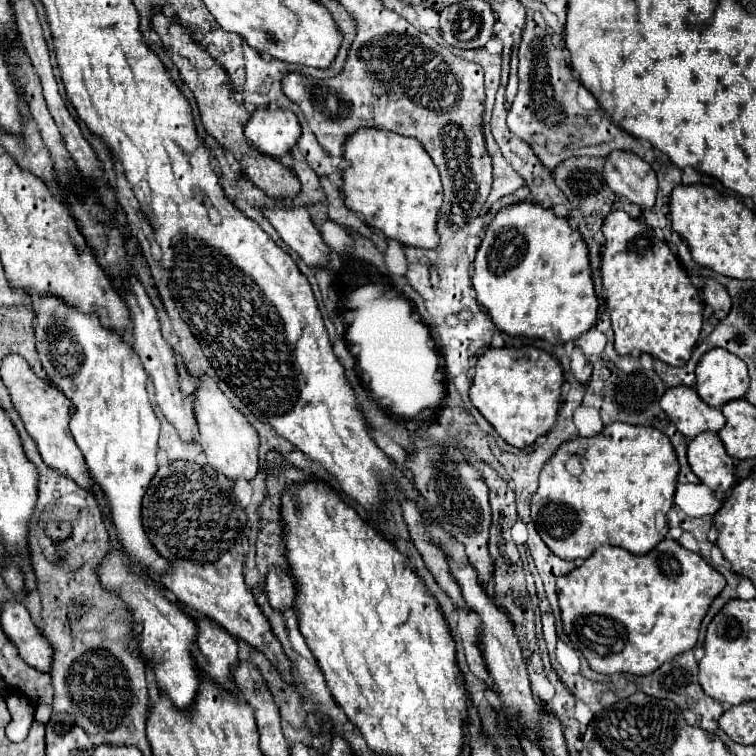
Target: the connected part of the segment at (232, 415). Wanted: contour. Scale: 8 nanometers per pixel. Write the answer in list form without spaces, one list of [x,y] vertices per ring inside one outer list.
[[[199,375],[197,379],[197,389],[193,393],[195,401],[195,419],[197,419],[197,429],[199,429],[199,443],[207,455],[207,461],[211,467],[217,467],[227,479],[253,479],[259,471],[259,437],[253,425],[247,421],[247,417],[231,405],[231,401],[223,395],[223,391],[217,387],[217,383],[207,377]]]

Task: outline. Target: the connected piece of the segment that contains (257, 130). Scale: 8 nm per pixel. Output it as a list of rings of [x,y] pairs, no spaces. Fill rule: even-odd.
[[[261,107],[251,113],[243,133],[257,151],[279,159],[299,141],[301,125],[293,111],[283,111],[281,107]]]

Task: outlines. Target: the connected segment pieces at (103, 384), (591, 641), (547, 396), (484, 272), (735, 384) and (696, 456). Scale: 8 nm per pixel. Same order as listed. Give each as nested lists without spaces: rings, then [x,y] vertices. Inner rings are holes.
[[[41,295],[35,311],[35,341],[41,365],[49,373],[49,381],[71,399],[75,415],[71,419],[71,435],[83,451],[89,473],[99,483],[111,509],[113,549],[99,567],[101,583],[107,591],[117,593],[129,607],[133,623],[143,623],[143,633],[137,643],[141,655],[153,667],[157,687],[179,709],[187,709],[197,695],[199,671],[189,653],[195,641],[195,621],[181,611],[181,607],[163,595],[163,589],[149,585],[147,571],[163,573],[169,563],[149,543],[141,525],[143,493],[153,479],[159,463],[155,457],[159,419],[153,413],[147,395],[147,375],[135,349],[123,339],[103,327],[97,313],[83,313],[77,307]]]
[[[663,539],[653,551],[639,557],[621,547],[599,547],[581,567],[557,579],[557,593],[563,629],[593,671],[603,675],[647,675],[675,655],[695,647],[699,625],[725,585],[725,577],[701,559],[699,553],[687,551],[673,539]]]
[[[489,347],[475,365],[471,401],[509,445],[523,449],[553,427],[561,405],[561,385],[563,367],[549,351],[529,347],[521,359],[515,359],[513,349]]]
[[[529,201],[503,207],[485,231],[473,261],[471,279],[477,303],[489,311],[495,327],[509,335],[539,337],[551,345],[565,345],[567,341],[577,341],[579,335],[589,331],[597,321],[597,295],[591,279],[589,249],[581,233],[573,229],[565,217],[557,217],[551,207]]]
[[[713,349],[703,355],[697,365],[697,393],[699,397],[715,409],[725,403],[745,397],[749,389],[747,365],[737,355],[725,349]]]
[[[701,433],[689,443],[689,465],[693,473],[709,489],[717,493],[727,493],[735,485],[735,461],[727,455],[717,433]]]

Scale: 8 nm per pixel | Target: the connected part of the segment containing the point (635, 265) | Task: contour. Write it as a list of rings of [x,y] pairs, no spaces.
[[[625,211],[609,213],[603,233],[607,241],[601,251],[601,275],[615,331],[615,349],[621,355],[639,351],[669,365],[685,365],[703,323],[703,303],[689,273],[649,225],[641,225]]]

